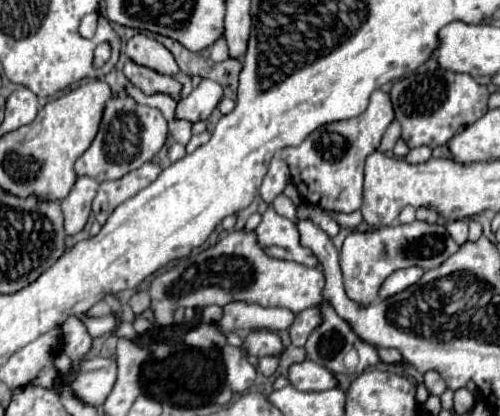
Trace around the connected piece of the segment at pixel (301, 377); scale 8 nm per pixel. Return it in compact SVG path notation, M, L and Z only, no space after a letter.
M309 359L293 363L289 367L287 379L299 391L325 391L337 387L335 377L327 369L323 369L323 365L315 365Z

